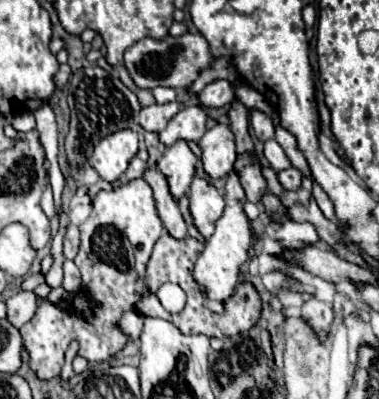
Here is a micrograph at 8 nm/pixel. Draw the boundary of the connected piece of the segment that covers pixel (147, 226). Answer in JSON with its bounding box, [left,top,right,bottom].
[20,179,164,381]

